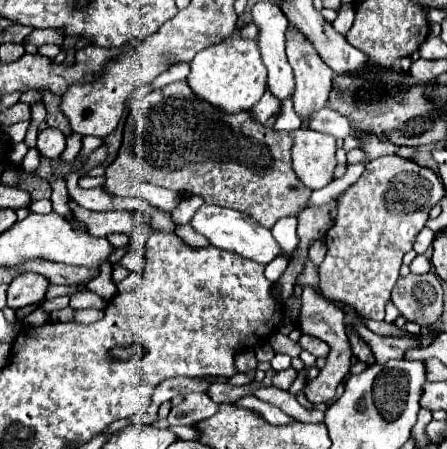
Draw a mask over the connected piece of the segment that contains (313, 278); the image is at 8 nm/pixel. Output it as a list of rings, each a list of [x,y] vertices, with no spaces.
[[[306,258],[306,264],[304,264],[304,272],[298,276],[298,284],[300,286],[316,286],[318,284],[318,270],[308,258]]]

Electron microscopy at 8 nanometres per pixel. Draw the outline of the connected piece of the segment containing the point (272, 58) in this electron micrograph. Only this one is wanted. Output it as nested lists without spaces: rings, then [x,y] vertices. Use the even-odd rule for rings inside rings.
[[[256,2],[250,12],[254,24],[260,28],[256,42],[268,70],[268,86],[274,96],[286,100],[294,94],[294,76],[290,74],[290,64],[284,52],[284,32],[288,28],[288,20],[284,12],[270,2]]]

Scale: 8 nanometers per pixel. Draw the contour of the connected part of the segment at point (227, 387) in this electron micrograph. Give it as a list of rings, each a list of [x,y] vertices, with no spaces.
[[[268,370],[266,372],[266,378],[264,382],[250,382],[250,384],[244,384],[244,386],[232,386],[232,384],[212,384],[210,390],[208,390],[208,396],[216,402],[216,404],[222,404],[222,402],[236,402],[238,398],[244,398],[244,396],[250,396],[254,394],[258,388],[266,388],[266,386],[272,386],[272,378],[274,378],[276,370]]]

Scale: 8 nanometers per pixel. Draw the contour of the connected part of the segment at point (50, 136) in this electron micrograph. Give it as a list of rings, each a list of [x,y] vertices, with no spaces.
[[[46,128],[38,132],[38,150],[42,156],[60,156],[66,146],[66,136],[56,128]]]

